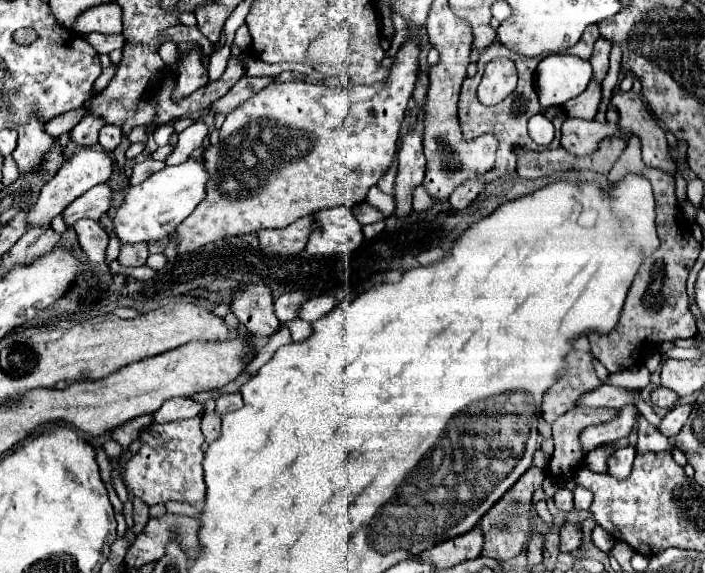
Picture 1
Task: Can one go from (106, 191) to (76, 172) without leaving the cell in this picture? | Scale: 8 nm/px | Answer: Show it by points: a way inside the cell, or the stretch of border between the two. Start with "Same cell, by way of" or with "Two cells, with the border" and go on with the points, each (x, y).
Two cells, with the border (61, 214), (67, 205), (77, 200), (77, 197), (81, 197), (83, 193), (92, 189), (95, 185), (106, 184)

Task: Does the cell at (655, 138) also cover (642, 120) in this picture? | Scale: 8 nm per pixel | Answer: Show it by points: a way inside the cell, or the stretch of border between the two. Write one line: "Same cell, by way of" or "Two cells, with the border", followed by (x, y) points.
Same cell, by way of (649, 130)

